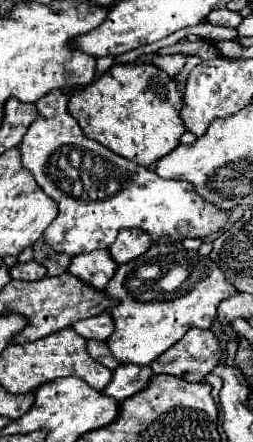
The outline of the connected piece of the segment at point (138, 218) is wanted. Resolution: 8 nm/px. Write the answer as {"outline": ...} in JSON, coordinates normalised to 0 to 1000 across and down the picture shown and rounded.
{"outline":[[[206,204],[158,222],[142,231],[150,267],[71,326],[87,376],[126,389],[174,439],[229,462],[229,489],[174,525],[174,548],[206,566],[300,579],[427,561],[490,516],[561,516],[617,543],[640,529],[680,538],[806,538],[885,511],[909,480],[806,457],[751,412],[648,407],[609,385],[538,376],[348,312],[261,235],[269,217],[245,204]]]}

